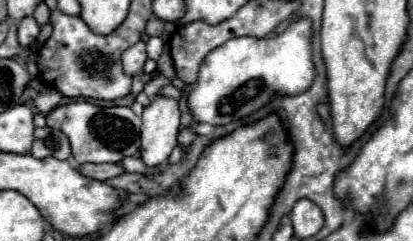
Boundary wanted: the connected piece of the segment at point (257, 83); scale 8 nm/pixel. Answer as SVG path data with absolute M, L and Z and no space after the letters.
M302 16L294 20L282 34L268 38L232 38L214 48L200 66L198 84L188 94L188 106L196 122L230 124L264 108L274 94L296 96L306 92L312 86L314 76L312 20Z

